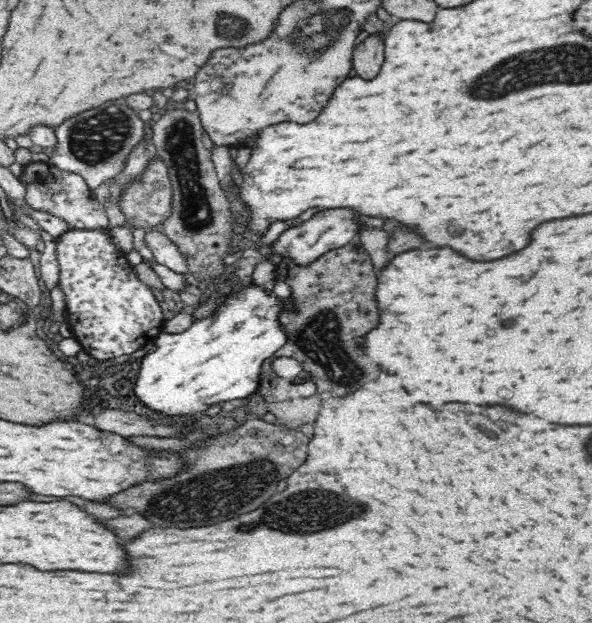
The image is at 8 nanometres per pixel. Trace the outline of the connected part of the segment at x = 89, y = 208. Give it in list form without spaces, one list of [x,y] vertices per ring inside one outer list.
[[[30,161],[22,165],[21,174],[16,178],[24,191],[24,200],[30,208],[46,212],[66,222],[68,230],[96,230],[108,234],[110,229],[105,204],[91,194],[86,180],[77,173],[60,169],[53,162]]]

